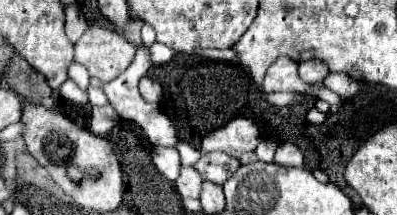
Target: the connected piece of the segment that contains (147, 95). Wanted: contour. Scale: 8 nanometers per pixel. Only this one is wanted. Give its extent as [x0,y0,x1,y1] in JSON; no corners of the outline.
[139,77,163,103]

